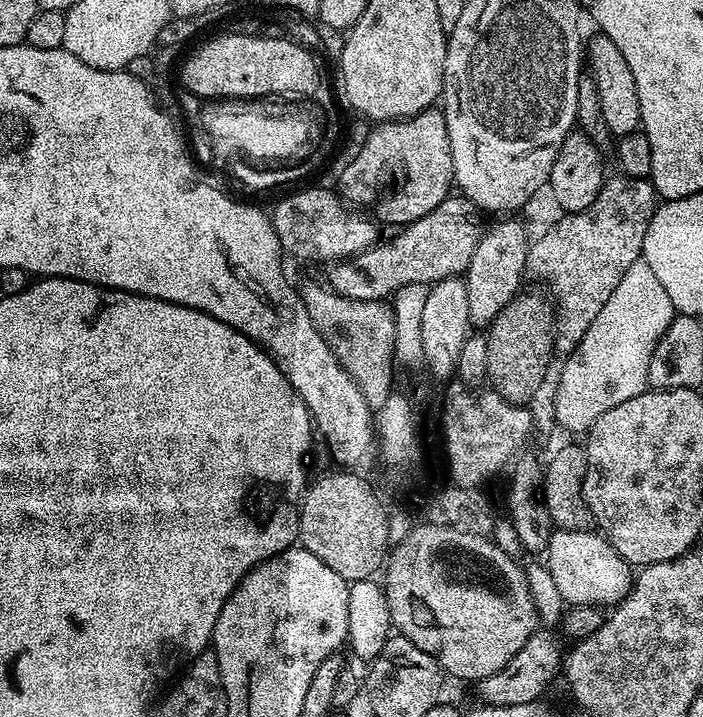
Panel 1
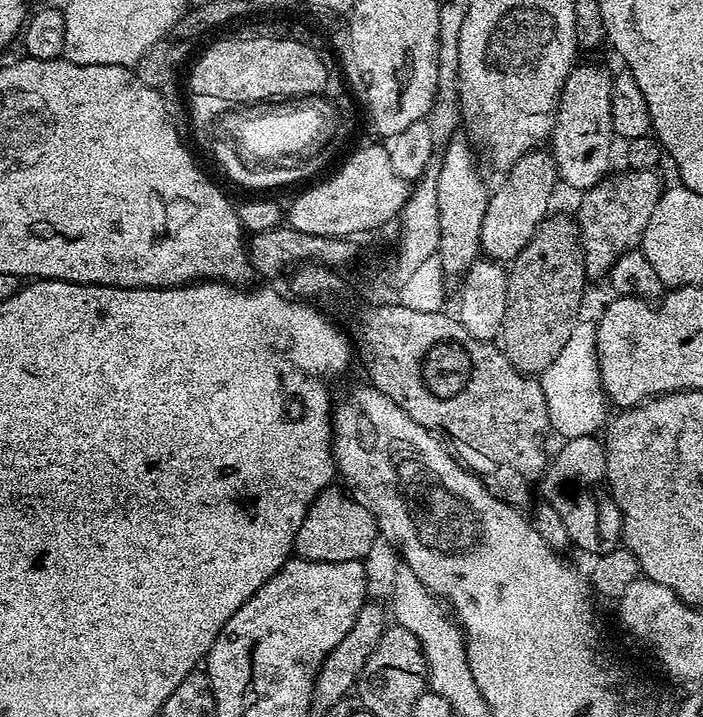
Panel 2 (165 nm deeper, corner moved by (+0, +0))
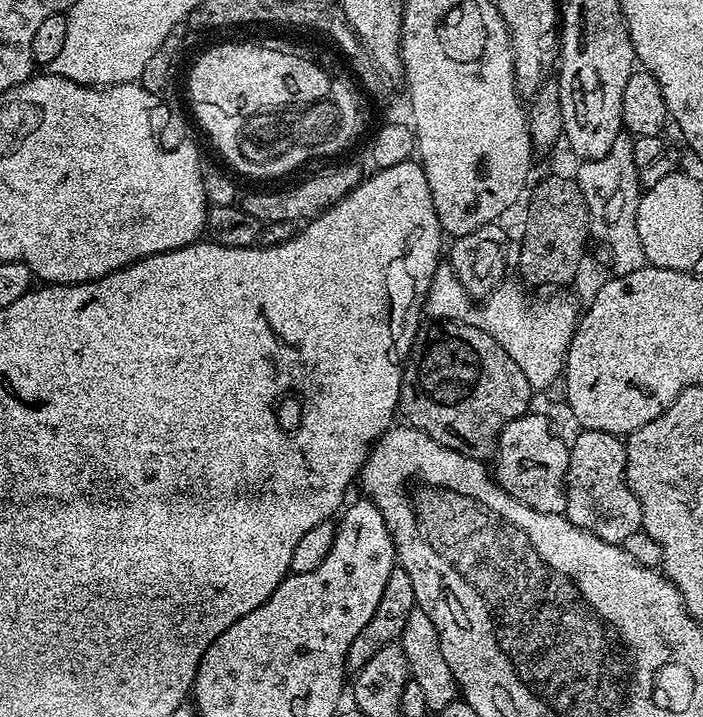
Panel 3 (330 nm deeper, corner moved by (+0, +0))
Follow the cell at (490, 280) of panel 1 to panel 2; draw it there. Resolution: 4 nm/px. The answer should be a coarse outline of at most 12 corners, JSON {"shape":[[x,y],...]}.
{"shape":[[551,151],[503,173],[482,218],[480,251],[511,262],[549,215]]}

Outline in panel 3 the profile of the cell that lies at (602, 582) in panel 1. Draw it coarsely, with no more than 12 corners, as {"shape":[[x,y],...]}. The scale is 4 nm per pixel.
{"shape":[[536,410],[500,431],[494,479],[563,514],[568,450]]}

